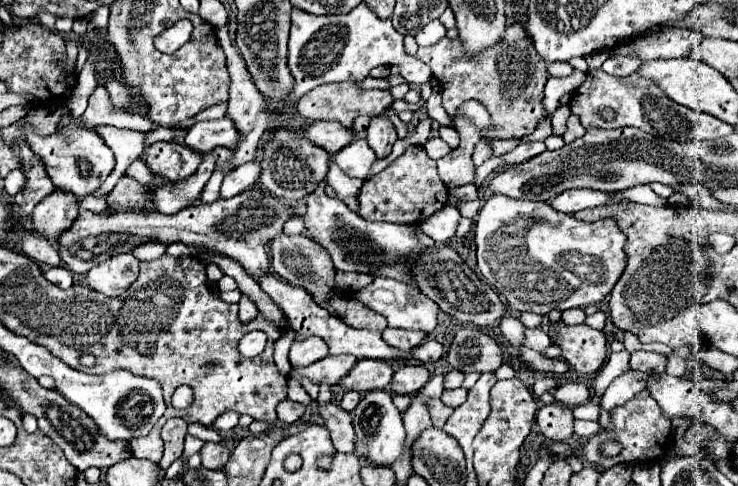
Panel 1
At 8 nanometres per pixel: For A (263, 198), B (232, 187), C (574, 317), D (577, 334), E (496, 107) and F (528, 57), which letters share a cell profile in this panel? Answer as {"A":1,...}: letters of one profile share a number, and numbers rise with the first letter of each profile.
{"A":1,"B":2,"C":3,"D":4,"E":5,"F":5}

